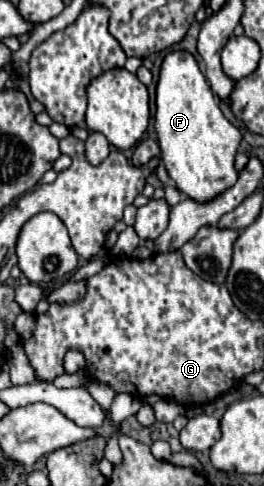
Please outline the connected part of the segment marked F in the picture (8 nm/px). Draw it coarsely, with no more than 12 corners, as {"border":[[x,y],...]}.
{"border":[[191,54],[163,60],[161,160],[205,204],[235,186],[243,132]]}

